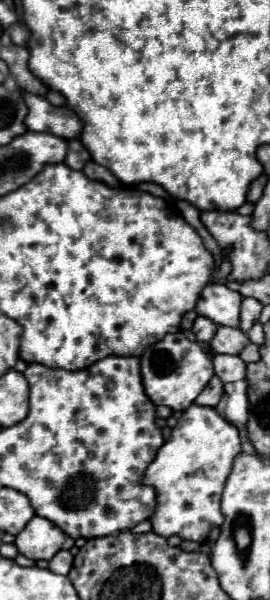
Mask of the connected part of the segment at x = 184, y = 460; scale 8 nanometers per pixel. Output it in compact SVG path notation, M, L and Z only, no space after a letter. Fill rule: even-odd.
M190 405L140 479L142 485L156 491L156 509L150 517L152 531L162 537L178 535L182 541L196 541L200 545L212 543L224 521L220 495L232 471L232 461L240 451L238 429L232 423L212 407Z

